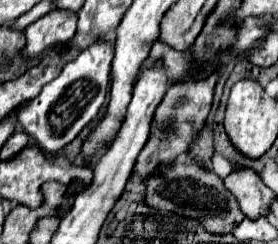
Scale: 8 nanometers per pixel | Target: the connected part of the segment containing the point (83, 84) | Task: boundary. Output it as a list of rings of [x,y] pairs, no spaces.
[[[104,38],[90,44],[74,60],[70,60],[52,82],[42,88],[36,100],[30,100],[18,108],[18,122],[38,148],[48,154],[56,154],[68,142],[72,142],[88,122],[98,116],[110,84],[112,44],[112,40]]]

